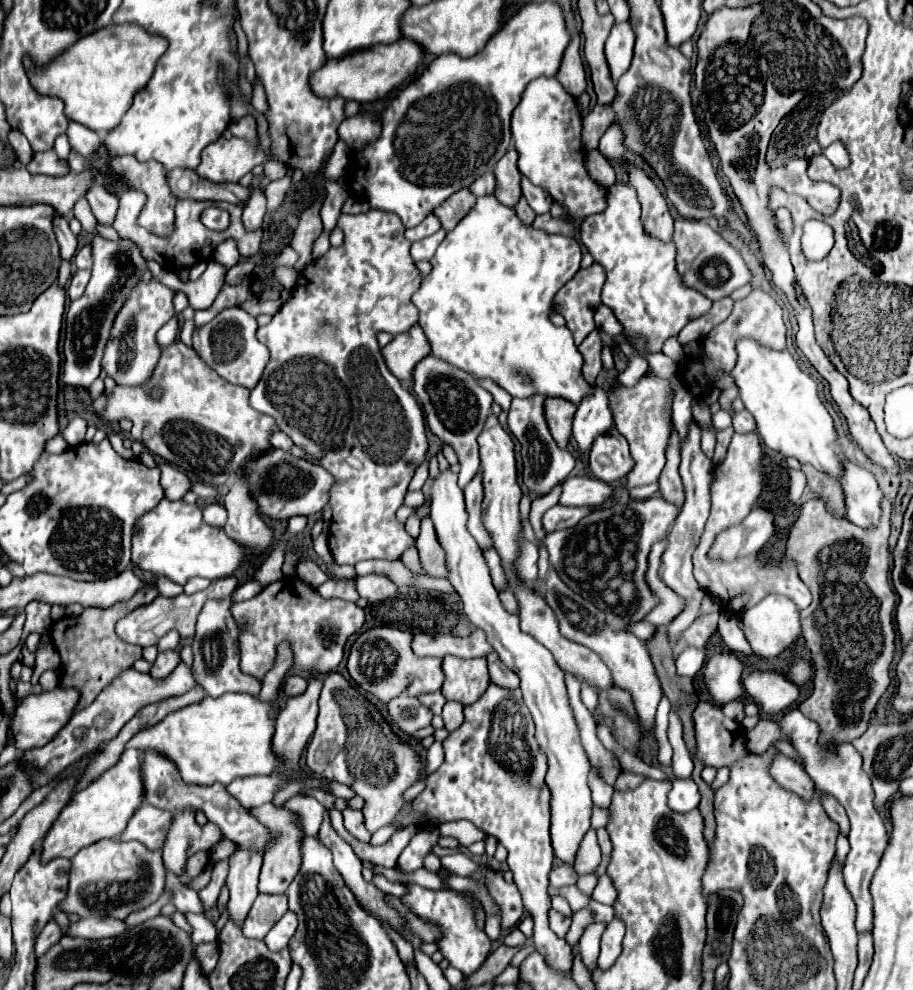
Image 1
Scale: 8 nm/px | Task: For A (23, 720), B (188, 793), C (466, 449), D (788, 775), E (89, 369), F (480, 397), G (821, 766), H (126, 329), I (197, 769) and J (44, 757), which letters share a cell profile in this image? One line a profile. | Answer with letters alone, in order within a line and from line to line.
A
B
C F
D
E
G
H
I
J

